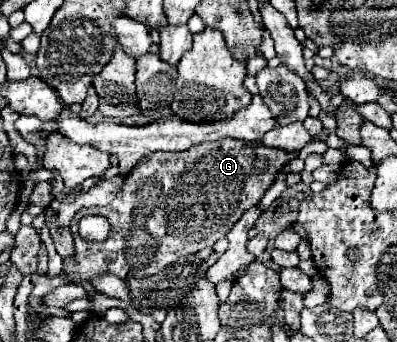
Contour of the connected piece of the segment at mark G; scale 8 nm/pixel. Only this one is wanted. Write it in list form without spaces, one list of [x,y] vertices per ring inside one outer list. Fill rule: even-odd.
[[[224,138],[216,142],[204,142],[196,144],[194,148],[188,148],[186,152],[154,152],[140,160],[134,170],[126,176],[126,182],[122,186],[122,192],[104,208],[82,208],[76,212],[70,232],[74,236],[74,254],[64,258],[64,268],[56,276],[42,276],[34,290],[32,290],[32,300],[30,300],[30,310],[32,318],[38,318],[38,308],[44,308],[44,296],[52,292],[54,288],[62,284],[76,284],[80,282],[90,282],[94,276],[102,274],[114,274],[118,278],[146,278],[152,274],[158,274],[164,270],[168,264],[178,262],[180,258],[200,252],[208,246],[214,246],[218,238],[226,236],[228,230],[240,220],[242,212],[246,208],[252,208],[254,204],[260,202],[264,192],[272,186],[276,180],[278,172],[284,168],[286,162],[290,162],[296,154],[282,152],[278,148],[266,148],[266,146],[244,146],[240,140]],[[88,214],[98,214],[108,218],[112,230],[106,242],[102,244],[88,244],[80,238],[78,234],[78,220]]]

